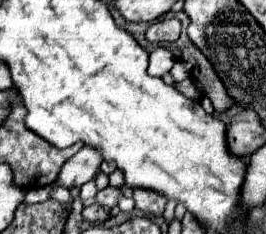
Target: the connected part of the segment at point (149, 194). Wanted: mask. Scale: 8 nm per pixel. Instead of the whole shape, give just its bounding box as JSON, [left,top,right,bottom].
[134,188,166,214]

